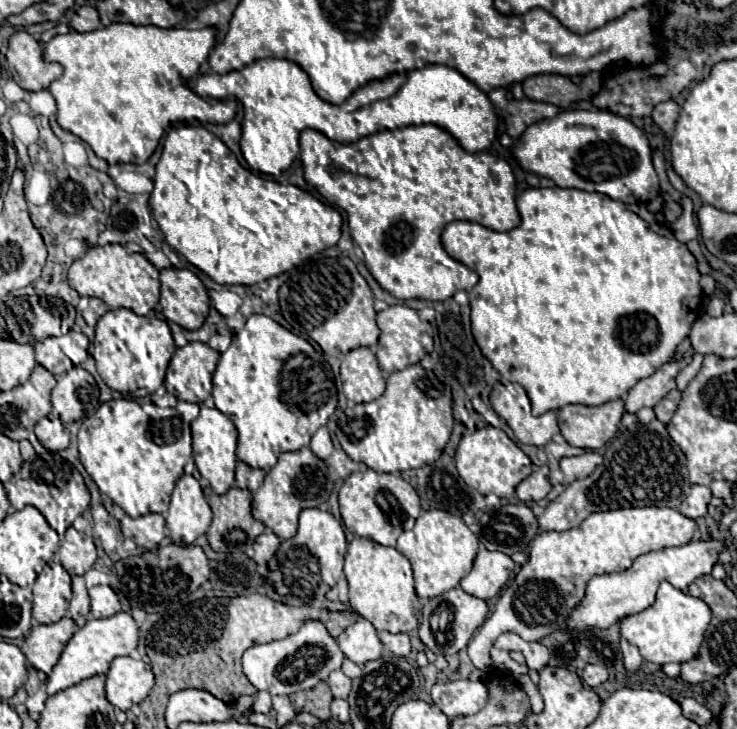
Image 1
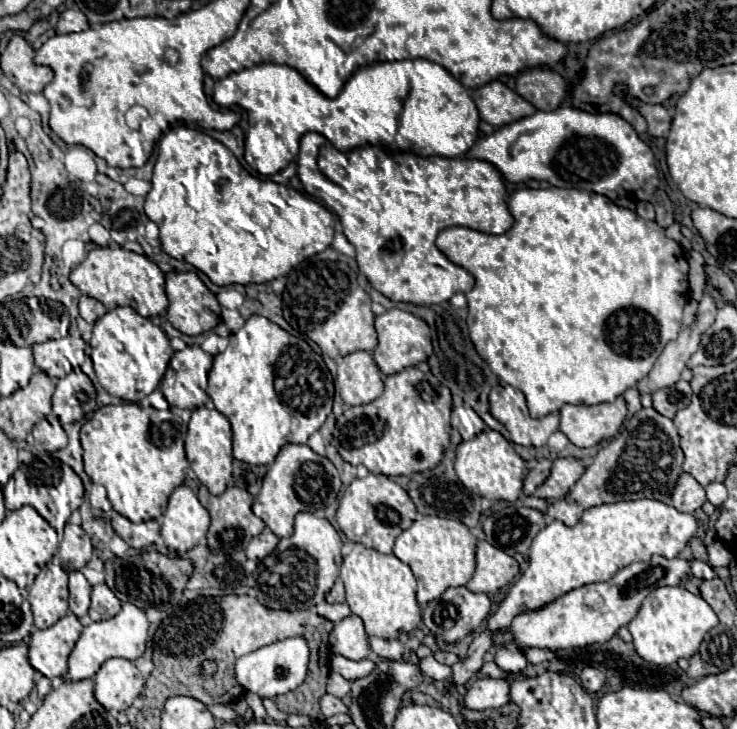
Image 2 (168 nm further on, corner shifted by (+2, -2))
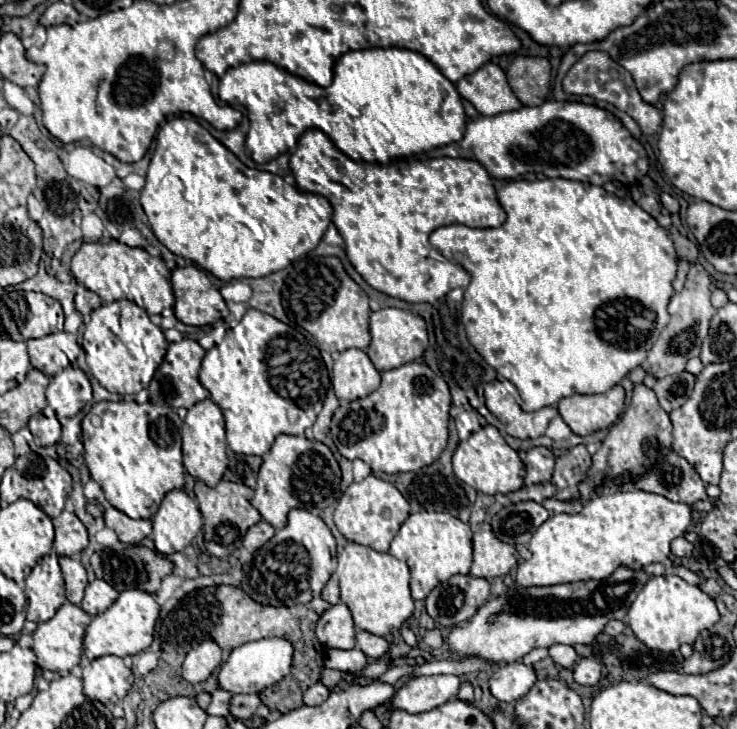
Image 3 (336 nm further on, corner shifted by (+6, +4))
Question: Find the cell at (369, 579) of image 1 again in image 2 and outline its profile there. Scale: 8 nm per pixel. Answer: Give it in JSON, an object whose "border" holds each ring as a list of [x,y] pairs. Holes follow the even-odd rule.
{"border":[[[354,544],[352,552],[344,556],[340,578],[346,586],[346,602],[352,614],[360,616],[368,636],[398,638],[402,632],[414,630],[420,622],[420,606],[416,602],[416,578],[404,562],[394,554],[380,554],[362,544]]]}

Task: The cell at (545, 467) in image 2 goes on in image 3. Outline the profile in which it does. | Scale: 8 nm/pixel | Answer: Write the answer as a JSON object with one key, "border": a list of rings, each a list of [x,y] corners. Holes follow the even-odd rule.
{"border":[[[544,446],[532,448],[524,458],[524,466],[526,466],[526,478],[524,478],[526,486],[548,482],[554,470],[554,454]]]}

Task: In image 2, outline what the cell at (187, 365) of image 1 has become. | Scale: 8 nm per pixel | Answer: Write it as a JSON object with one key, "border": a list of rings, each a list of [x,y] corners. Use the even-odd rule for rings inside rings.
{"border":[[[186,346],[174,352],[168,374],[160,382],[160,392],[170,406],[176,408],[200,408],[208,402],[206,376],[212,368],[212,356],[200,346]]]}

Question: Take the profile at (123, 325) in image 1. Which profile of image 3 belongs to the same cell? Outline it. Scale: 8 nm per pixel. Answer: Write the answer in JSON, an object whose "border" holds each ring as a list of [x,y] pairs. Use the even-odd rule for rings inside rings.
{"border":[[[118,300],[112,304],[100,306],[98,310],[92,312],[92,320],[86,324],[86,330],[84,330],[82,346],[86,350],[86,362],[90,366],[90,374],[108,392],[116,392],[116,394],[124,396],[124,394],[138,394],[140,390],[150,384],[156,373],[156,368],[160,366],[160,362],[166,356],[168,342],[162,334],[162,328],[158,328],[156,324],[150,322],[144,308],[136,306],[130,300]]]}

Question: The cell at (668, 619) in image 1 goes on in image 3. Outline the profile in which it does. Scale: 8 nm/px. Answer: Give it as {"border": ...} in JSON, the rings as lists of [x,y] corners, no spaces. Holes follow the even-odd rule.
{"border":[[[654,576],[636,596],[636,600],[632,602],[630,610],[628,610],[628,626],[632,628],[632,632],[636,634],[636,638],[646,644],[650,650],[660,650],[660,652],[676,652],[682,644],[694,644],[696,636],[714,626],[720,620],[718,608],[714,604],[714,600],[704,594],[698,586],[686,584],[682,578],[678,576]]]}

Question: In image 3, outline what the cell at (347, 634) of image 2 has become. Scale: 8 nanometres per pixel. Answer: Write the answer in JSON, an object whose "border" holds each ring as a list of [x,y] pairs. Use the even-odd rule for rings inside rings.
{"border":[[[346,604],[330,606],[316,624],[316,638],[328,648],[352,650],[356,646],[354,636],[354,620]]]}

